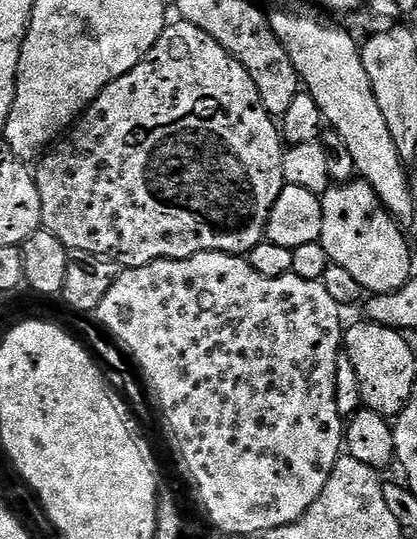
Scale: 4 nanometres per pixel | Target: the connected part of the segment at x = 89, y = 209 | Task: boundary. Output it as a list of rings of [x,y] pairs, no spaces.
[[[181,20],[171,21],[164,28],[160,40],[156,40],[156,44],[152,44],[152,48],[144,56],[144,60],[140,60],[140,64],[136,64],[136,68],[132,68],[132,72],[124,72],[124,76],[112,80],[112,84],[105,86],[96,96],[96,100],[92,100],[92,104],[81,114],[78,121],[57,142],[53,143],[41,158],[37,159],[32,173],[34,183],[36,184],[36,192],[40,192],[40,212],[42,213],[41,229],[52,232],[52,236],[56,236],[56,240],[60,240],[60,244],[64,244],[67,251],[79,250],[80,252],[92,252],[101,258],[110,258],[122,268],[144,268],[144,264],[152,264],[156,260],[180,260],[181,258],[191,258],[197,254],[212,252],[213,250],[221,254],[246,256],[249,255],[250,249],[254,245],[263,241],[266,233],[266,225],[268,224],[268,216],[272,212],[272,208],[276,204],[280,192],[288,184],[284,176],[283,153],[284,139],[280,133],[279,123],[264,108],[264,104],[256,92],[256,84],[252,84],[252,76],[248,76],[248,72],[240,63],[221,44],[216,40],[212,40],[212,36],[208,36],[208,32],[204,32],[204,28],[196,28],[196,24],[192,24],[191,22]]]

